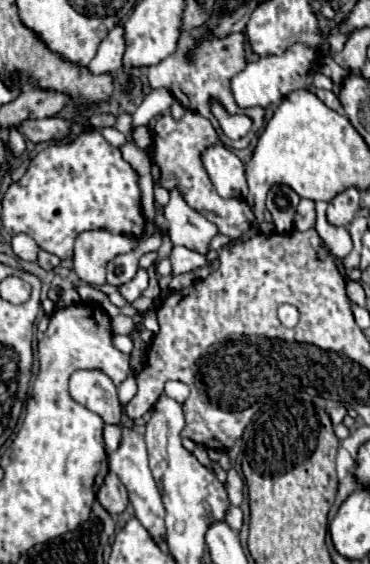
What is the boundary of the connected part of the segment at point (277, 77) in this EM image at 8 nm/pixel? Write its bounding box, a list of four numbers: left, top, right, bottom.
[230,44,314,108]

